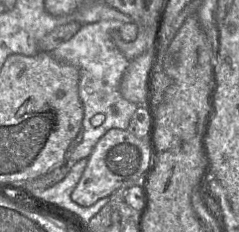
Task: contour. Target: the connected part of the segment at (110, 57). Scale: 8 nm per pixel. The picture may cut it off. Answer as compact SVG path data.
M116 20L83 24L71 39L48 52L58 62L75 66L79 71L78 91L84 108L83 138L72 153L74 162L87 159L99 139L110 129L127 130L134 112L139 107L126 100L120 92L121 80L130 61L114 44L111 33L119 31L123 24L125 23Z

